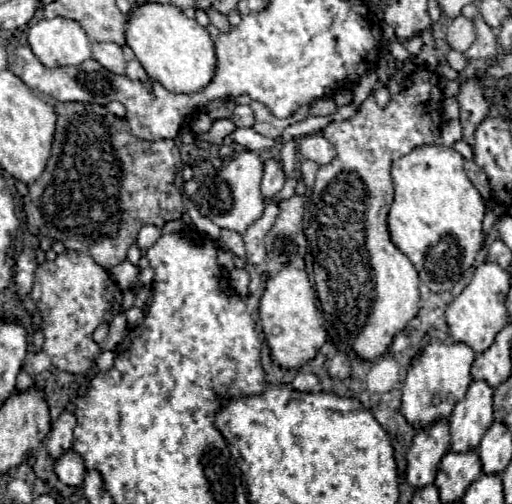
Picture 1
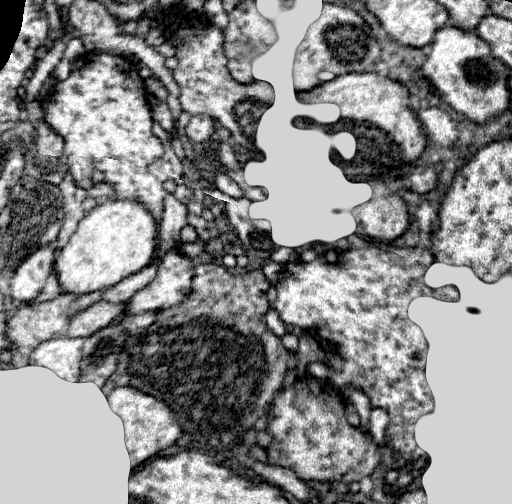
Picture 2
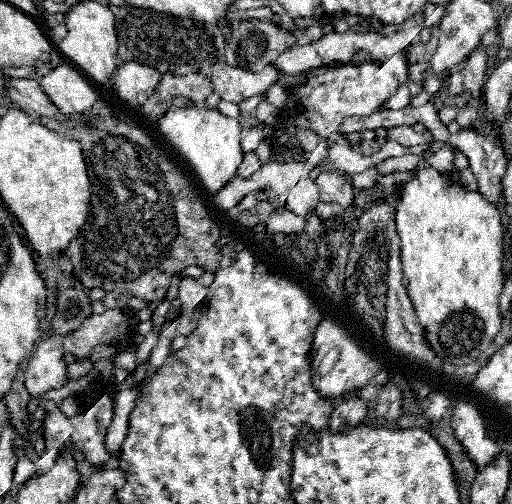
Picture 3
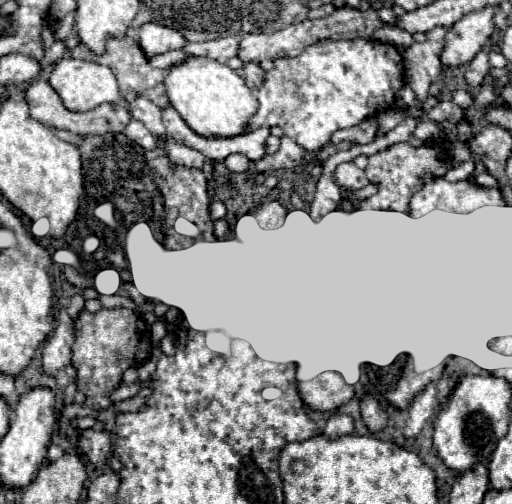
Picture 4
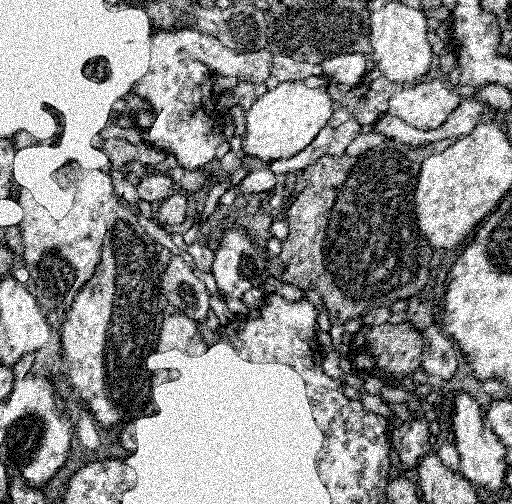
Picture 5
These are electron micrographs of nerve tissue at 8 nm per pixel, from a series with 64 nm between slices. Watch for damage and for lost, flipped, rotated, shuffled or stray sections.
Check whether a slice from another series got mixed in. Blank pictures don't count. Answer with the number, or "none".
none

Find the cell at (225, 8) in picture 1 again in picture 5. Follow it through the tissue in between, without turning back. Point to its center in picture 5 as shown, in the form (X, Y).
(284, 68)

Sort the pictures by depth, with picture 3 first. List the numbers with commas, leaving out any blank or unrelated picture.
3, 5, 4, 2, 1

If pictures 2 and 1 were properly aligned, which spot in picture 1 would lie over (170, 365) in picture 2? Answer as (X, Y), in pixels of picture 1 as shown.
(82, 146)

